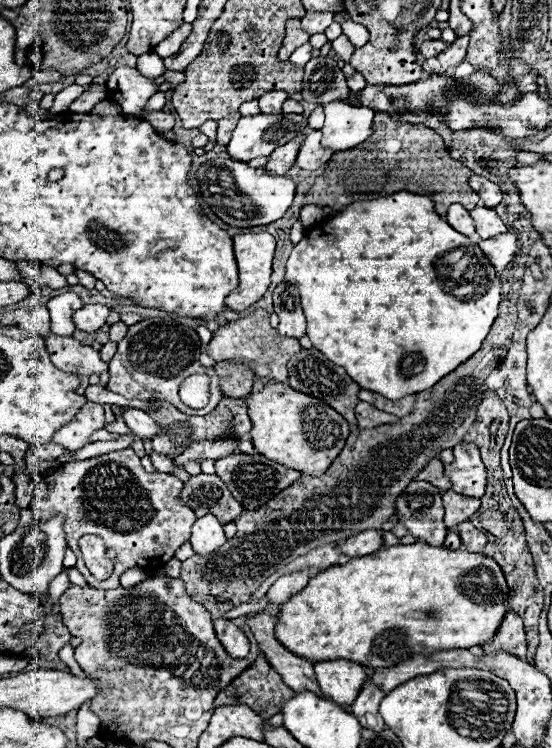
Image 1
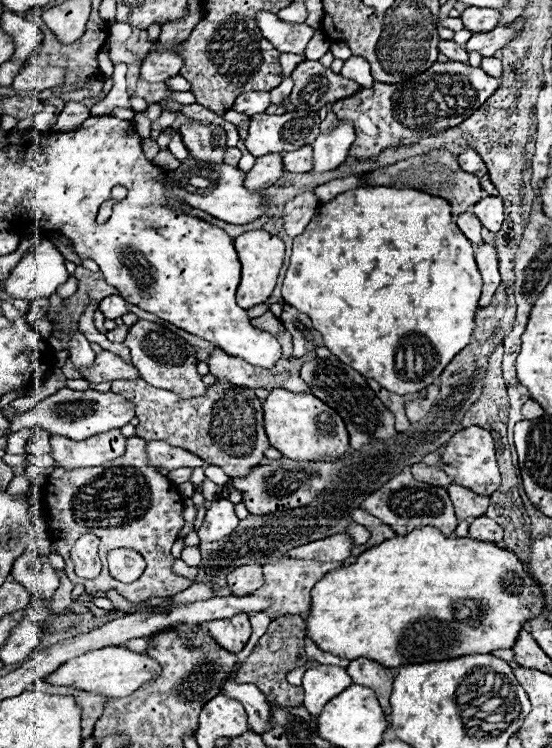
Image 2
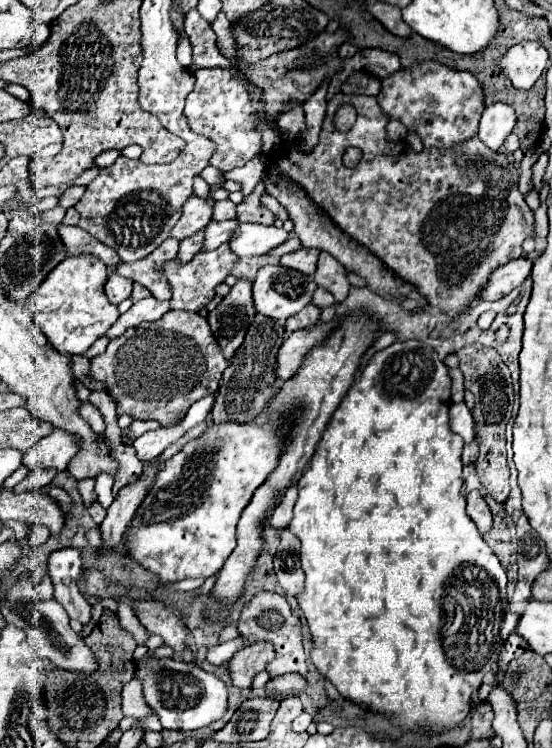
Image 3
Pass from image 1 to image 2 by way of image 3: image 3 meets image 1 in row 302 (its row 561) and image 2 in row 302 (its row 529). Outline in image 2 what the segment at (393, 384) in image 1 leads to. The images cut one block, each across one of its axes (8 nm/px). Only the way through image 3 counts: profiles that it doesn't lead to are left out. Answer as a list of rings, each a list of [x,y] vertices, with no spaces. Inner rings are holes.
[[[364,186],[364,188],[342,192],[330,202],[324,202],[316,210],[306,230],[294,238],[290,266],[282,282],[282,298],[298,312],[310,316],[314,328],[322,332],[322,338],[326,340],[326,348],[334,356],[348,358],[342,362],[354,368],[356,372],[360,372],[362,376],[374,378],[382,388],[398,394],[412,394],[426,388],[428,384],[434,384],[434,380],[442,374],[442,370],[452,360],[452,356],[456,356],[470,342],[480,292],[482,292],[482,278],[476,268],[472,244],[470,240],[466,240],[466,236],[462,236],[460,228],[452,222],[452,206],[438,196],[430,196],[418,190],[398,190],[392,186]]]

